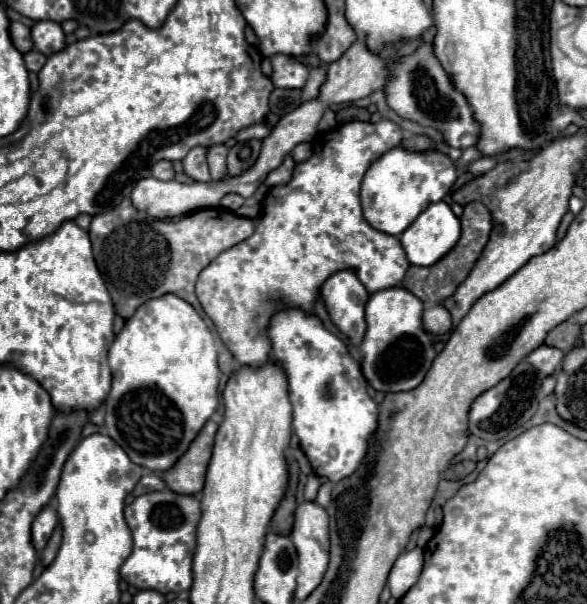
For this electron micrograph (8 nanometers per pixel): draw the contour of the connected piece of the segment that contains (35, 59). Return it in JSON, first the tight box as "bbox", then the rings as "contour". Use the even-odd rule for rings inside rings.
{"bbox":[23,51,47,71],"contour":[[[27,51],[25,55],[23,55],[23,59],[25,59],[25,67],[29,69],[29,71],[39,71],[43,65],[45,65],[45,61],[47,61],[47,57],[45,55],[41,55],[39,51]]]}

